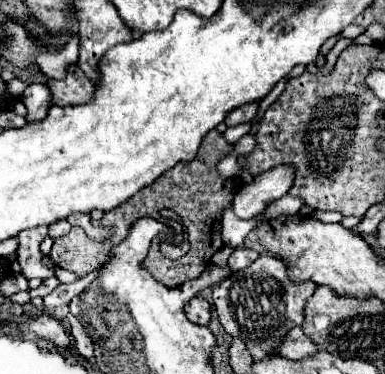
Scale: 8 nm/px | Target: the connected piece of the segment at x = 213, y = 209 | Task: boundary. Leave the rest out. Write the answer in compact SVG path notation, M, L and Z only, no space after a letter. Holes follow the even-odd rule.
M217 129L209 131L193 161L179 163L175 169L167 171L161 179L157 179L153 185L141 189L141 193L133 195L131 199L127 199L125 203L121 203L113 211L107 211L103 215L103 219L93 221L93 225L109 227L113 231L111 235L115 235L115 239L121 241L127 235L129 225L133 225L137 221L137 217L159 219L159 211L163 211L163 209L175 211L181 217L183 225L187 225L189 243L191 243L189 253L177 261L171 261L161 253L159 243L153 243L149 255L145 259L145 267L149 269L149 273L155 279L161 279L161 283L165 283L167 287L179 287L185 281L197 279L205 271L205 267L211 263L213 253L217 253L223 247L221 215L231 205L235 193L243 185L241 179L227 179L227 177L221 177L217 171L217 163L223 157L227 157L231 151L233 151L233 145L227 143L225 137ZM215 239L217 239L217 245L215 245Z

